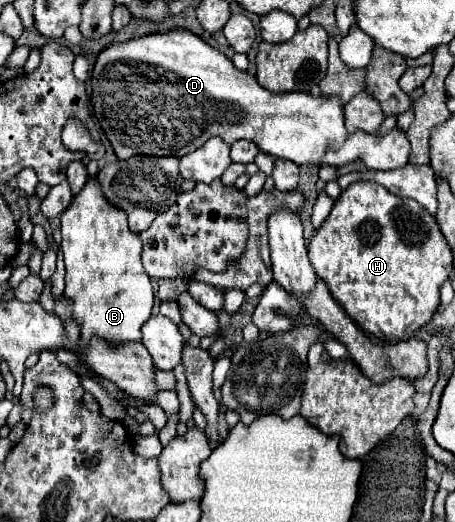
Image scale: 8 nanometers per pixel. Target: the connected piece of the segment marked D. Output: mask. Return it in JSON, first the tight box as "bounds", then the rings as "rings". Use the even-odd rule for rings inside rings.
{"bounds":[91,28,411,170],"rings":[[[173,28],[167,32],[145,34],[127,42],[109,44],[97,56],[91,74],[91,88],[91,104],[95,108],[93,112],[119,160],[127,160],[135,154],[181,158],[203,146],[213,136],[219,136],[229,146],[241,138],[251,140],[259,146],[261,152],[267,152],[273,158],[291,160],[297,166],[329,164],[341,168],[351,162],[363,162],[367,168],[395,170],[407,166],[411,154],[407,132],[401,128],[395,126],[387,134],[367,134],[363,130],[349,132],[345,128],[343,116],[345,104],[339,96],[311,96],[309,92],[269,92],[257,82],[255,76],[237,70],[225,54],[185,28]]]}

